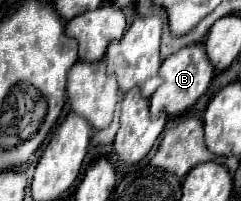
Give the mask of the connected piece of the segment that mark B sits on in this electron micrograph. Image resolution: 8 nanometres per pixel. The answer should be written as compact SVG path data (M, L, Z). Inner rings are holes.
M191 45L191 47L181 49L179 53L173 53L169 59L165 59L159 69L159 77L163 79L163 83L151 97L151 115L157 117L157 115L165 113L167 117L173 119L173 117L179 117L185 111L189 111L197 103L197 99L207 91L207 87L213 79L213 67L209 65L203 45Z

